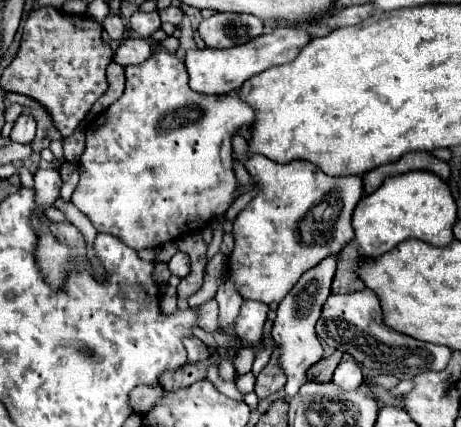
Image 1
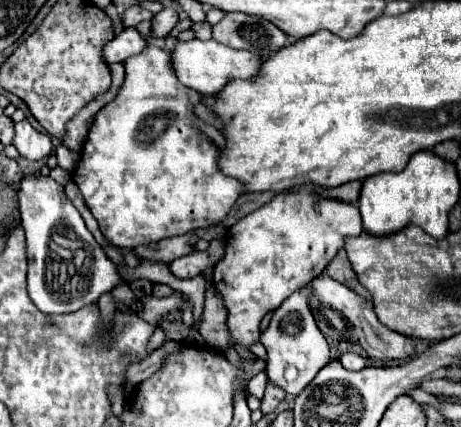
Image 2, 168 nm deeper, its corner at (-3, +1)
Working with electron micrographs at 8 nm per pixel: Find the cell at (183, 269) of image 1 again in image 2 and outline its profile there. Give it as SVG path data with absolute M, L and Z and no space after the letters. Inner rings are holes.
M212 240L210 244L206 251L192 251L190 255L184 255L174 263L170 263L170 273L178 279L192 279L204 273L204 269L215 265L225 251L225 243L221 240Z

